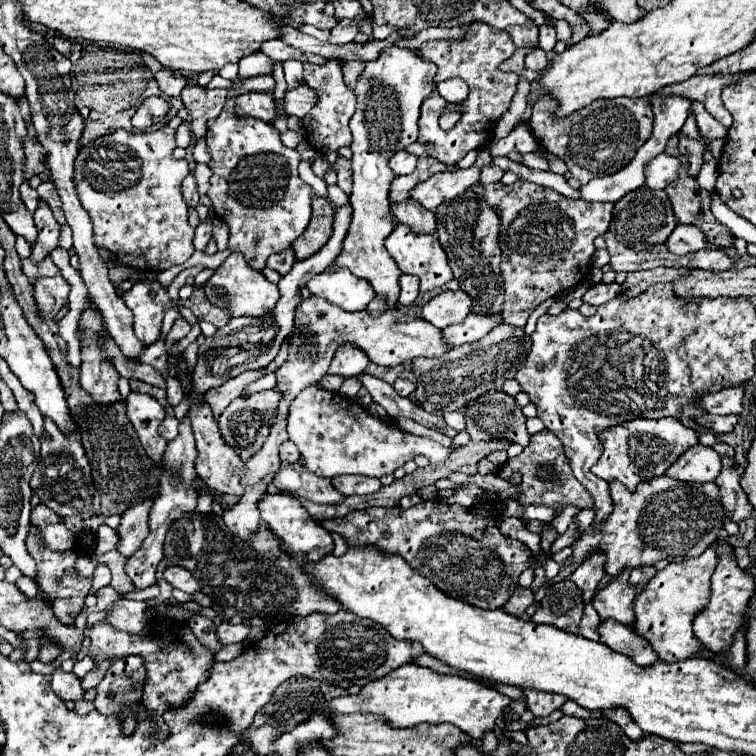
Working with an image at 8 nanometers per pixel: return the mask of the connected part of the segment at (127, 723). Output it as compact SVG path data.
M125 657L111 665L105 679L95 687L95 709L103 715L121 717L123 733L135 731L135 709L141 705L145 667L141 657Z

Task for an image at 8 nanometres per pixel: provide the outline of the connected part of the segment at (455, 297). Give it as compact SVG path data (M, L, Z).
M443 291L427 301L421 309L421 317L431 325L443 329L451 323L461 323L471 309L471 297L465 291Z

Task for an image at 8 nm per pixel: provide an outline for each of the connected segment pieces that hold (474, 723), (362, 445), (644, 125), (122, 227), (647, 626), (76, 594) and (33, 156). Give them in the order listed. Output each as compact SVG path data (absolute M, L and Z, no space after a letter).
M407 663L387 673L379 681L371 681L353 699L345 697L343 711L377 713L381 717L387 717L393 727L415 727L419 723L451 723L461 727L473 739L481 739L485 731L491 731L495 727L495 719L509 703L509 697L481 685L479 681L467 681L455 675L439 675L417 663Z
M315 385L303 389L293 401L287 431L289 439L299 447L307 469L329 479L345 473L383 477L403 467L415 455L425 455L431 463L441 463L451 453L451 449L425 437L403 433L395 421L377 419L359 403Z
M541 97L533 105L529 127L539 147L563 159L573 177L579 179L581 185L587 185L595 177L623 169L635 157L637 149L651 137L653 111L647 99L615 97L595 101L595 105L587 105L587 109L579 109L579 113L555 121L555 101L551 101L551 97Z
M161 127L153 133L129 133L119 129L117 133L103 135L91 145L83 145L75 161L75 189L83 209L93 219L95 245L115 253L117 261L137 271L165 271L173 265L183 265L195 251L193 235L195 229L187 221L187 203L181 195L181 181L189 173L187 161L173 159L175 131Z
M711 545L703 555L695 559L669 563L665 569L657 571L655 577L651 577L651 581L647 583L647 589L643 589L639 597L635 597L633 601L633 611L637 617L635 627L639 629L639 635L651 643L661 661L667 663L683 661L699 651L701 643L695 637L691 625L695 615L703 611L709 603L711 593L709 579L713 575L715 565L717 565L717 553L715 545Z
M31 523L29 533L27 533L27 551L29 551L29 555L37 563L37 581L39 581L41 591L45 591L49 595L55 617L61 623L73 625L75 623L75 617L79 615L79 611L85 605L85 597L91 591L91 581L87 581L87 577L79 577L79 573L75 573L75 553L79 553L79 551L69 549L69 551L57 553L57 551L47 549L43 545L43 539L39 537L39 529L33 523Z
M25 135L23 137L23 151L25 152L24 180L30 180L33 175L39 175L41 181L51 181L50 170L47 167L47 152L39 141Z

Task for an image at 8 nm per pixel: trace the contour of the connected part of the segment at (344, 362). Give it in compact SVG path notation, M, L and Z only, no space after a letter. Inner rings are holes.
M343 345L335 359L331 361L331 367L329 367L329 375L339 375L339 377L357 377L365 371L365 367L369 365L369 359L367 355L353 347L353 345Z

